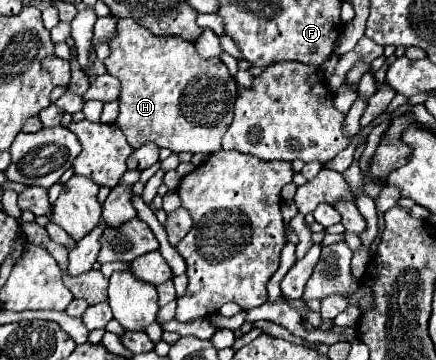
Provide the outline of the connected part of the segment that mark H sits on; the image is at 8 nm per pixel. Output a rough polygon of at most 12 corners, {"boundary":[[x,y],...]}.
{"boundary":[[119,19],[105,61],[133,149],[217,153],[237,85],[219,57]]}

